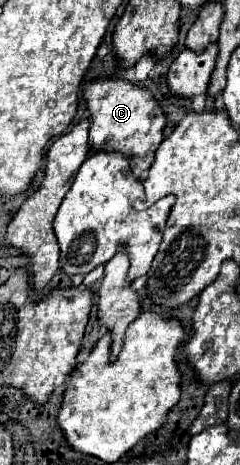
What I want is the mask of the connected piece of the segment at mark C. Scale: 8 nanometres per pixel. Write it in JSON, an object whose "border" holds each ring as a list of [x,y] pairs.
{"border":[[[93,78],[85,82],[83,98],[91,112],[89,144],[91,150],[119,150],[131,156],[131,170],[143,180],[153,164],[155,150],[163,140],[163,128],[167,124],[165,112],[145,86],[135,86],[129,80],[117,78]]]}

